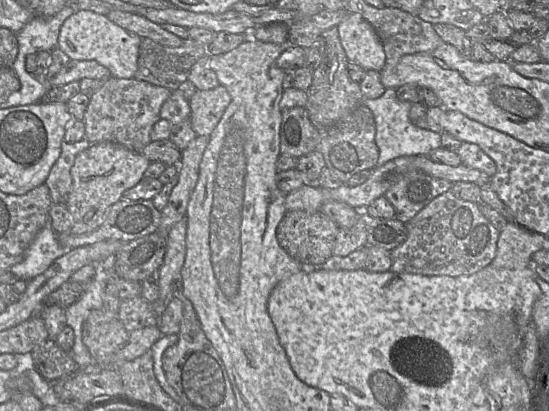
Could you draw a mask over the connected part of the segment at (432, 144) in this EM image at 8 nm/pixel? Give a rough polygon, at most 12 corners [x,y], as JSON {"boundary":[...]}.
{"boundary":[[386,88],[362,104],[375,120],[376,167],[428,156],[440,133],[412,124],[412,103]]}

